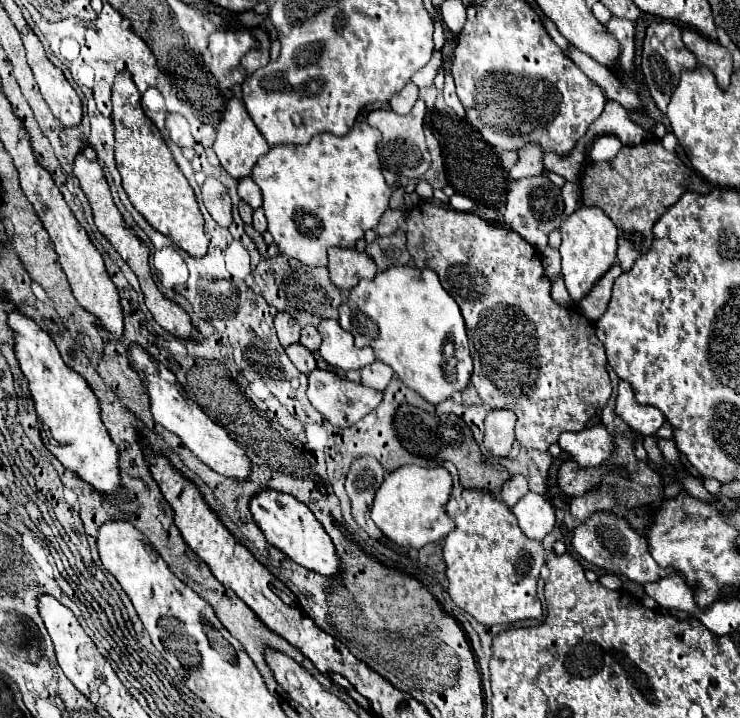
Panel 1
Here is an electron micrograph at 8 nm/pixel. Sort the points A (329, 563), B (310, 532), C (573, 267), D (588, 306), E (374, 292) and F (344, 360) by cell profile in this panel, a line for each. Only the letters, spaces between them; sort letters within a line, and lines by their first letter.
A B
C
D
E
F

